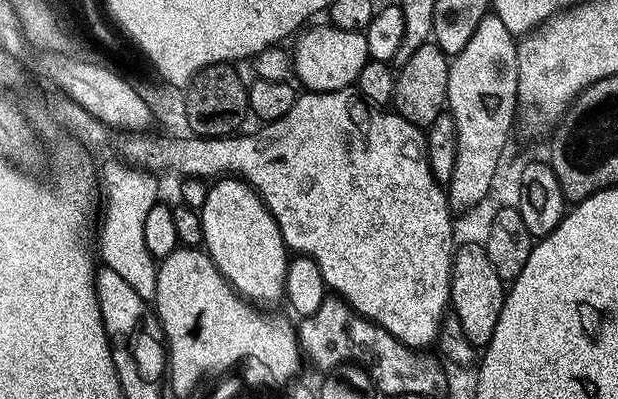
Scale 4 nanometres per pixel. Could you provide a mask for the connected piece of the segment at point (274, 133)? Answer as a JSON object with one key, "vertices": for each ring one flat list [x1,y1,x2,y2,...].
{"vertices":[[340,89,339,91,331,91,330,93,310,93,308,91,302,92,298,96,297,101,291,107,291,111,287,111,287,115,283,115,279,119,270,121,268,123,262,124,261,129,257,129,254,133,249,133,246,137,241,137,242,135,230,135,227,137,199,137,196,135,188,135,186,137,174,137,162,135,163,137,153,137,149,133,134,133,132,135,122,136,121,141,121,153,120,156,124,158,132,166,144,167,150,173,154,175,160,175,162,173,176,173,185,179,217,179,222,175,232,175,234,178,240,179,257,194,258,197,264,201,266,207,269,208,269,214,275,219,275,223,279,227,281,232,281,238,285,241,286,250,292,251,294,254,310,257,315,259,315,263,319,263,319,267,323,271,323,279,325,280,326,286,336,296,340,297,342,301,346,301,353,310,355,310,359,315,363,315,367,320,374,321,377,325,381,325,390,333,395,335,395,339,399,339,404,345,410,345,413,349,419,349,422,351,428,350,430,346,436,342,439,331,441,330,441,321,447,315,447,310,450,308,449,303,449,288,451,287,451,267,453,266,453,255,455,252,455,242,453,239,453,223,455,218,454,210,450,208,449,198,447,196,446,190,443,188,442,182,435,179,435,175,431,171,429,166,429,160,425,154,425,133,422,132,418,126,414,125,413,122,403,119,396,111,383,113,387,111,374,111,356,92,350,91,349,89]]}

